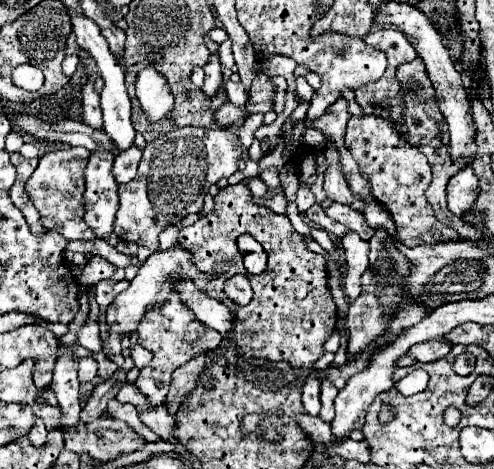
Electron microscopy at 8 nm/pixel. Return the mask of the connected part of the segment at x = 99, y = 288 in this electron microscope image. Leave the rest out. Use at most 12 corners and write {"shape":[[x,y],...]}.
{"shape":[[102,280],[96,284],[96,302],[104,316],[110,304],[128,284]]}

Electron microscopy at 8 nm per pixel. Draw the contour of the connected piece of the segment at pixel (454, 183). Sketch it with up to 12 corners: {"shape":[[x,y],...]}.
{"shape":[[456,172],[446,186],[448,210],[462,216],[474,204],[478,176]]}

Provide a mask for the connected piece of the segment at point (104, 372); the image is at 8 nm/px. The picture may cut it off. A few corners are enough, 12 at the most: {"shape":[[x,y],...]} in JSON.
{"shape":[[102,352],[94,354],[98,376],[110,378],[118,366]]}

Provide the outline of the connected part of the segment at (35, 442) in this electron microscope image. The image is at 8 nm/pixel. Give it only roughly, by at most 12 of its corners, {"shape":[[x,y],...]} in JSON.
{"shape":[[36,424],[28,434],[32,446],[42,446],[46,442],[48,430],[44,424]]}

